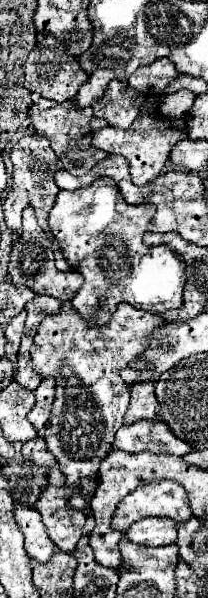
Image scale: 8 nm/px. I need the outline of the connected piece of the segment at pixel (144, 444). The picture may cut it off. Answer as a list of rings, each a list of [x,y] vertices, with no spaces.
[[[157,415],[155,419],[141,419],[133,425],[125,425],[115,433],[115,441],[111,449],[119,449],[125,453],[169,453],[169,455],[187,455],[191,453],[191,445],[173,435],[167,423]]]

